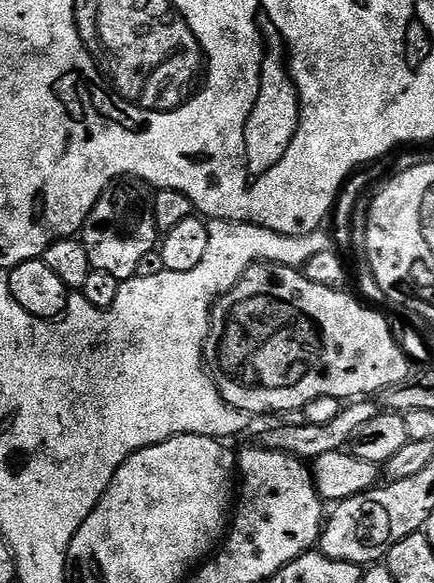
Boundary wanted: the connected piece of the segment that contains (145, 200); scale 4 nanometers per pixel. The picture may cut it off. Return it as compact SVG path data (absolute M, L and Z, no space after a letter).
M124 177L105 188L97 205L93 205L89 217L83 222L81 232L93 271L110 273L121 281L137 275L141 257L156 250L161 239L161 233L153 221L152 198L152 188L143 179Z

